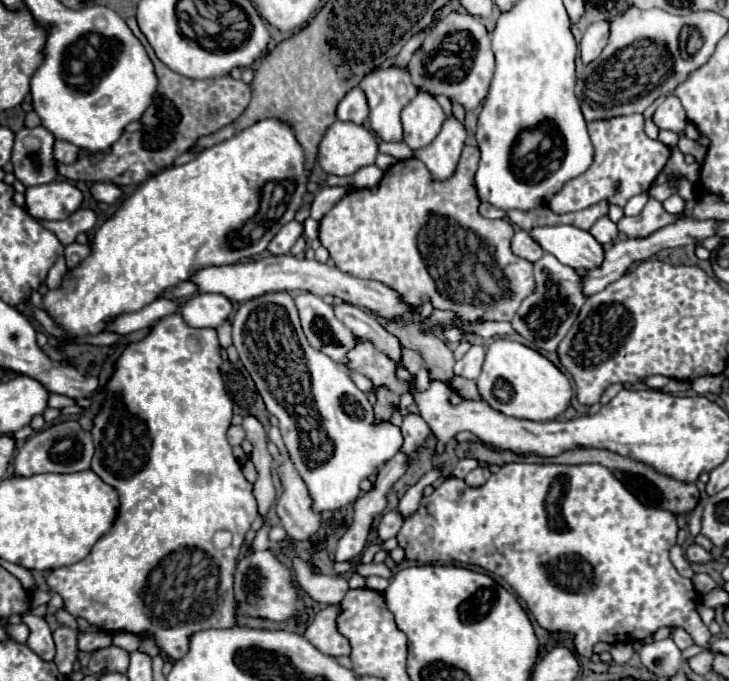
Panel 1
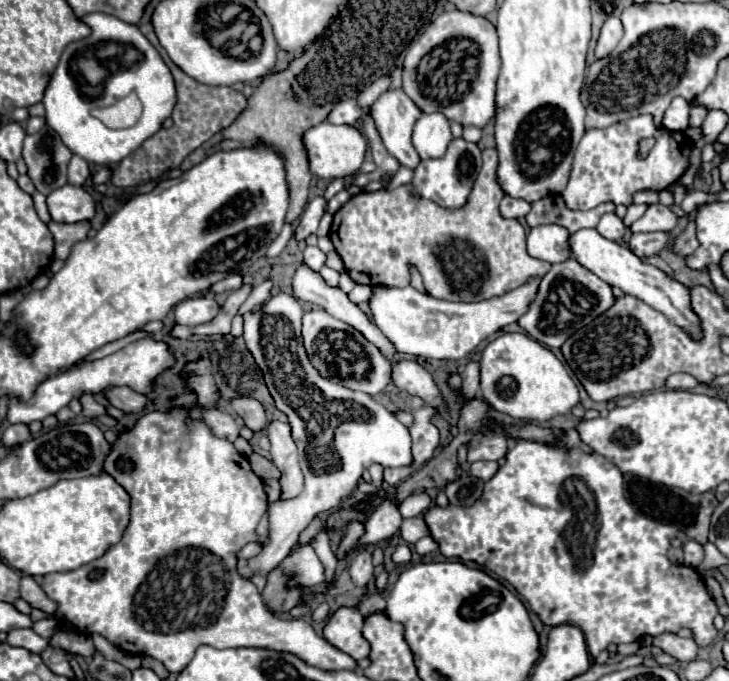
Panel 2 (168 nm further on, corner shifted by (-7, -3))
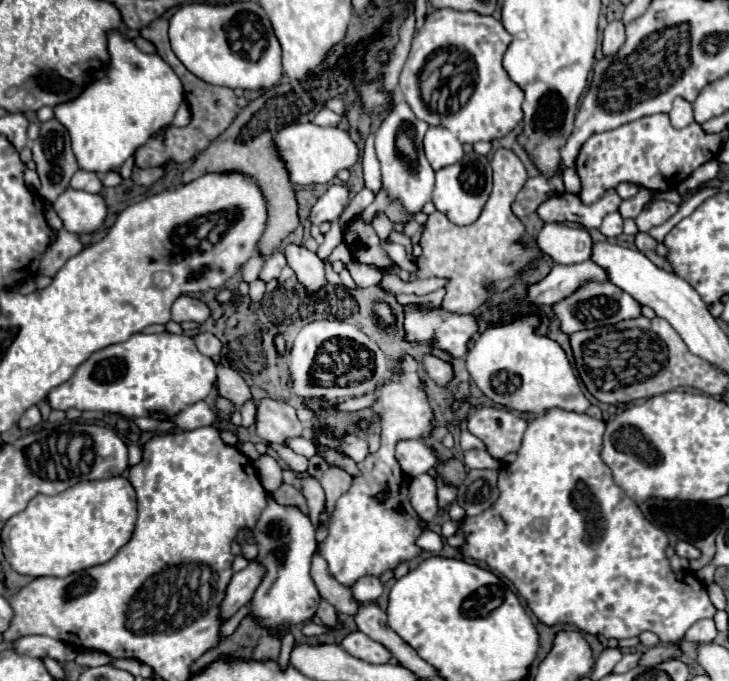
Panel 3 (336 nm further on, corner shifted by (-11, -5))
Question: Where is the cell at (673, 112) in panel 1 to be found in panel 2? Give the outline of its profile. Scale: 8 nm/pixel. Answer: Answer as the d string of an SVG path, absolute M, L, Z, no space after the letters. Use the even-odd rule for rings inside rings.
M675 98L663 116L663 126L683 132L689 126L689 110L691 104L685 98Z

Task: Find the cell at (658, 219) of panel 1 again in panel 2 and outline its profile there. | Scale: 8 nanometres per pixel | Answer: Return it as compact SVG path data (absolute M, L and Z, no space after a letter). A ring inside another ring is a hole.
M653 204L637 222L633 222L631 230L633 232L657 232L657 230L669 232L675 228L675 224L677 224L677 216L667 206Z

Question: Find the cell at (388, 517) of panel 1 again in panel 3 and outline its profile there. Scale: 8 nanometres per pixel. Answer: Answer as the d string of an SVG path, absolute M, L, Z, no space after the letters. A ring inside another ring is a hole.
M437 482L437 506L445 508L447 504L451 504L455 500L455 488Z

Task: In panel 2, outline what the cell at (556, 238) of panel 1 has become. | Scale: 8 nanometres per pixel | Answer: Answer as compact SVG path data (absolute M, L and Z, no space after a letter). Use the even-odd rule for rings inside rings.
M579 230L579 232L571 234L571 250L573 250L573 258L577 258L581 266L585 266L593 274L597 274L607 284L617 286L625 294L631 294L631 296L643 300L645 304L653 306L663 316L667 316L667 320L671 320L675 326L685 330L689 334L689 338L693 338L693 340L703 338L701 320L691 308L689 286L681 284L679 280L665 274L663 270L659 270L659 268L647 264L645 260L637 258L627 246L603 238L597 230Z

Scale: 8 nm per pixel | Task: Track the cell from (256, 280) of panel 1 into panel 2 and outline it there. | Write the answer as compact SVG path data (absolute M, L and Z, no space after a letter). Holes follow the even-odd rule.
M529 278L519 288L491 300L481 302L449 302L437 300L429 294L417 292L413 286L407 288L383 288L375 286L369 302L377 328L397 348L397 352L423 356L423 358L445 358L461 360L473 352L483 340L501 330L503 326L517 322L531 306L537 296L541 278Z

